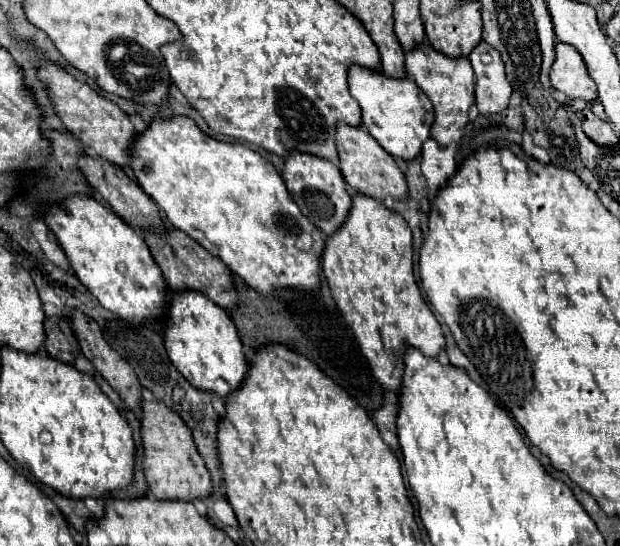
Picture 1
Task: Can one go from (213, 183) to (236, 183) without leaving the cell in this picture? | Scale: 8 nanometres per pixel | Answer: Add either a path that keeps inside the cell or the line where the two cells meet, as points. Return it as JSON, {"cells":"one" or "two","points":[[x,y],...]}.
{"cells":"one","points":[[224,184]]}

